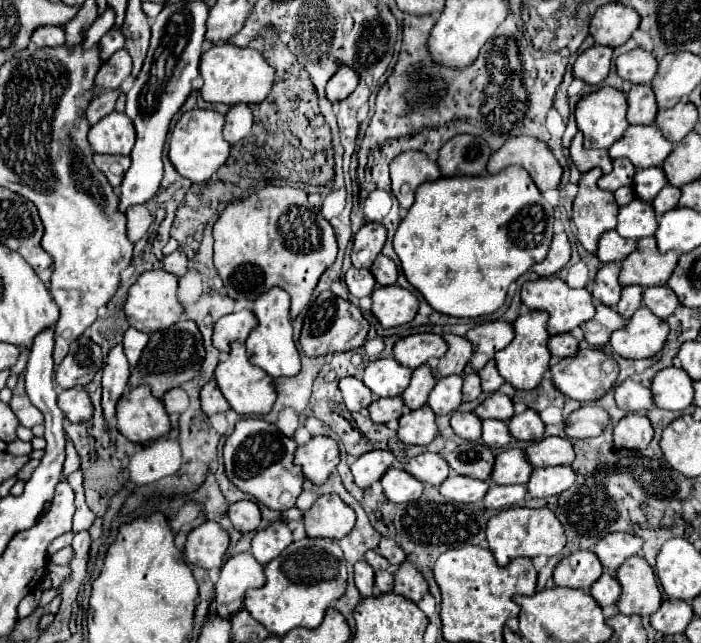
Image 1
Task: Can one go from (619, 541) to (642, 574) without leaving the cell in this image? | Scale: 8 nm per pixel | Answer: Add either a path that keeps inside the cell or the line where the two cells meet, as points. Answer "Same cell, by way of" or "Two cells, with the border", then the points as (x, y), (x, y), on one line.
Two cells, with the border (615, 575), (616, 570), (618, 570), (618, 568), (628, 558), (641, 554)

